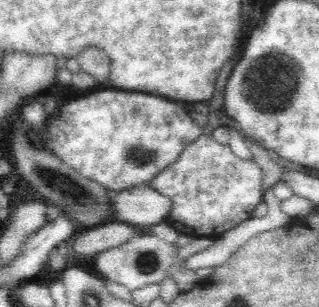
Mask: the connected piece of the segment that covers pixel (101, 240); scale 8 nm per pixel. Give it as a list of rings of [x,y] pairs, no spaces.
[[[111,221],[77,233],[70,249],[73,249],[75,257],[88,259],[109,249],[121,247],[134,238],[135,234],[145,231],[147,229],[143,226]]]

